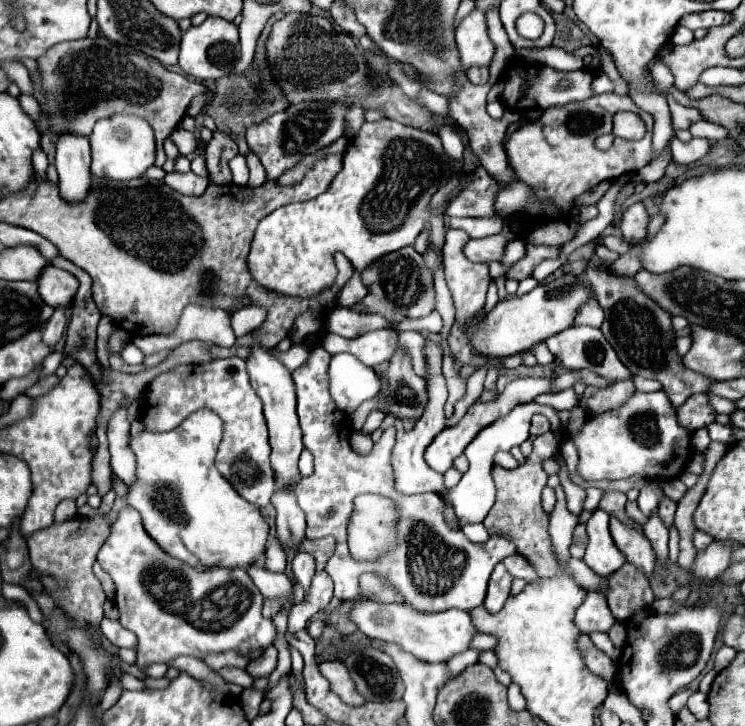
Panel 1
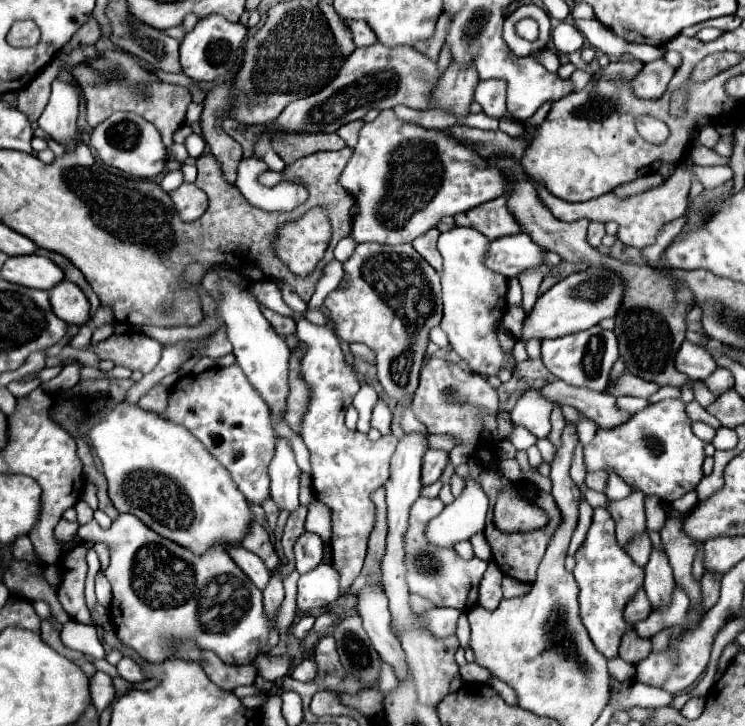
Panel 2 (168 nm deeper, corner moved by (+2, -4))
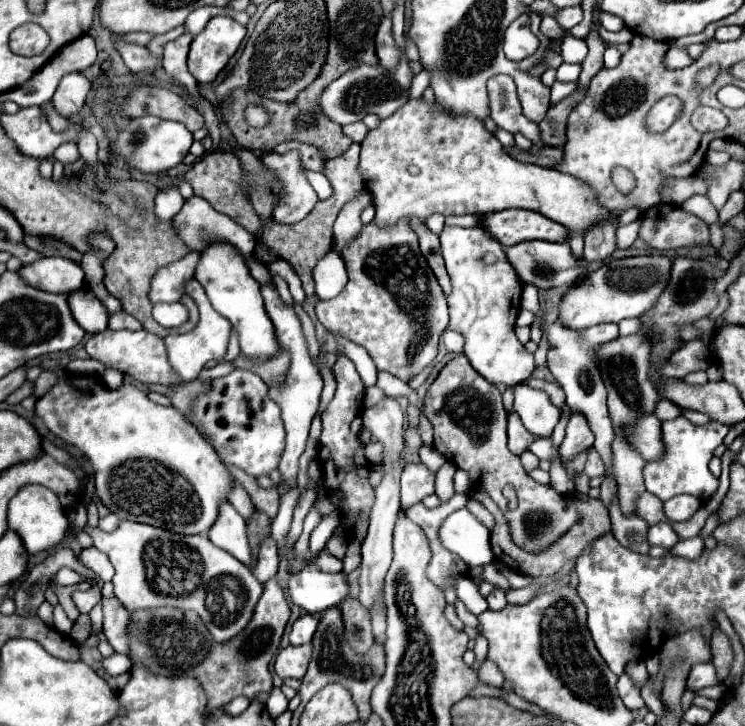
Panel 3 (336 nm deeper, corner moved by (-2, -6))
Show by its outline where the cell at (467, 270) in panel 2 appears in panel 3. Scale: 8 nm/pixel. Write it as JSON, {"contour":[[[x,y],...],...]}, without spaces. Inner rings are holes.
{"contour":[[[445,226],[439,236],[445,266],[453,284],[453,292],[447,298],[451,314],[449,330],[463,334],[465,356],[491,384],[515,386],[525,382],[535,370],[535,358],[515,336],[515,320],[521,310],[523,286],[517,272],[505,258],[503,246],[479,226]]]}

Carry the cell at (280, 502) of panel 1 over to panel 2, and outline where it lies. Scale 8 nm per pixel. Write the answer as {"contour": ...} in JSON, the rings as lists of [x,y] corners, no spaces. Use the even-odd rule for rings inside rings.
{"contour":[[[279,438],[277,452],[269,464],[271,498],[279,508],[287,512],[295,512],[299,508],[299,474],[301,470],[295,462],[289,442]]]}

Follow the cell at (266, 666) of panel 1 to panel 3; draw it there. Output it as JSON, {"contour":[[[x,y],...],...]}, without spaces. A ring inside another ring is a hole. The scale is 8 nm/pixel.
{"contour":[[[311,644],[287,646],[277,654],[275,672],[281,678],[303,678],[311,660]]]}

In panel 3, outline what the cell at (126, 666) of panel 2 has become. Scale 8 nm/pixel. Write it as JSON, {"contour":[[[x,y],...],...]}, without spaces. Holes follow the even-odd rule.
{"contour":[[[111,654],[107,658],[103,658],[103,670],[109,674],[109,676],[119,676],[123,672],[129,672],[131,670],[131,660],[127,654]]]}

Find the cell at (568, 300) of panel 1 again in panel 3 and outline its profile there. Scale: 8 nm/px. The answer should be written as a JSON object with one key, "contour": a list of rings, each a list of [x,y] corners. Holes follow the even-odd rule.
{"contour":[[[659,254],[633,256],[621,260],[609,260],[597,272],[591,272],[583,282],[571,286],[559,310],[559,324],[571,330],[585,330],[603,322],[621,322],[625,318],[639,318],[645,310],[651,310],[661,296],[661,290],[669,284],[671,258]]]}

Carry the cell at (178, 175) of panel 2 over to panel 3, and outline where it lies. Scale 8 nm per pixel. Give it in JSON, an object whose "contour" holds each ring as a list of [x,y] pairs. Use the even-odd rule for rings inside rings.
{"contour":[[[165,186],[159,190],[157,198],[155,198],[155,214],[161,220],[173,220],[173,216],[181,210],[183,206],[183,198],[177,190],[177,186]]]}

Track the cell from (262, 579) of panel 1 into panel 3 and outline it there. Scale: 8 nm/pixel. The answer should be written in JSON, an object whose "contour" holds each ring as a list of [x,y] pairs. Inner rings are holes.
{"contour":[[[221,502],[219,516],[209,530],[209,540],[221,550],[227,550],[239,562],[253,566],[251,548],[247,542],[245,518],[229,502]]]}

